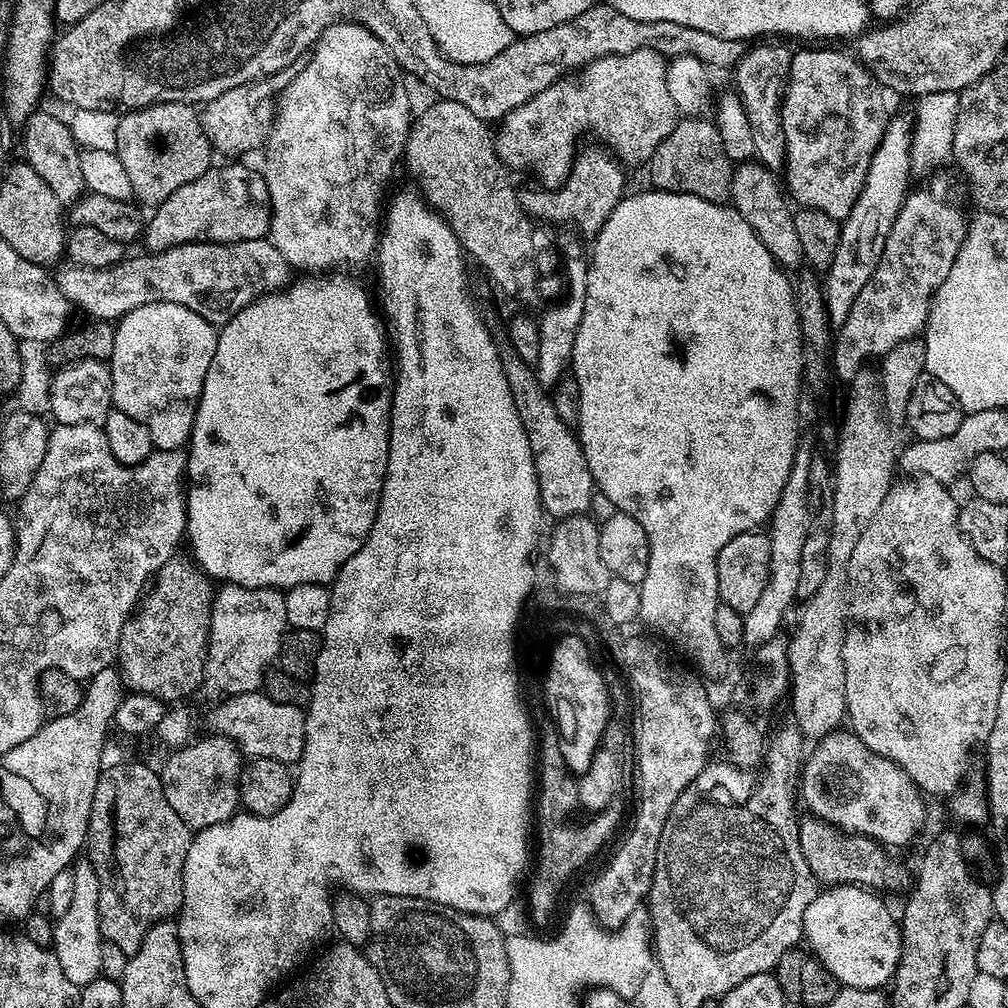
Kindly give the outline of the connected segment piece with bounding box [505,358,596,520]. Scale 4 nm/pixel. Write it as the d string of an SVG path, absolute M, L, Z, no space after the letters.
M519 358L511 359L505 361L506 381L510 385L512 405L518 410L522 428L526 430L529 455L535 460L541 507L558 520L583 515L596 496L596 487L579 437L571 425L560 418L551 393L538 382L531 365Z

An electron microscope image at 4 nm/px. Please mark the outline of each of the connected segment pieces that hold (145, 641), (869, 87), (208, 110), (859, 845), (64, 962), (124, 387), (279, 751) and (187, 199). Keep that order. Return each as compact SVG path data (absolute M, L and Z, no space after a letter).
M177 554L166 562L166 566L162 566L162 570L157 572L154 577L154 583L147 589L146 595L143 597L142 603L137 607L134 615L124 625L122 634L120 635L120 647L118 649L118 668L122 673L122 679L132 692L141 692L142 694L150 694L154 698L165 702L184 702L191 692L196 692L200 688L200 683L206 680L206 649L208 646L208 627L210 626L210 618L212 617L212 601L214 599L213 581L200 569L199 564L191 559L185 558L183 555Z
M804 46L801 52L792 52L787 88L781 105L781 126L785 132L787 156L786 188L791 199L795 203L797 200L797 205L821 211L842 222L850 214L866 182L870 162L888 128L890 113L884 101L886 89L875 79L871 67L861 63L850 52L831 52L828 48L831 47Z
M278 72L255 83L235 86L221 97L205 103L202 108L202 123L215 151L229 152L232 155L229 157L240 158L243 157L240 156L243 152L252 152L255 148L263 149L276 119L274 101L287 87L288 82L289 77L284 72Z
M811 814L801 815L798 820L800 845L806 866L810 866L813 876L821 885L856 884L859 888L879 890L881 893L900 892L904 887L909 887L910 872L908 876L907 870L894 857L888 856L889 849L879 839L871 840L868 834L853 834L848 830L839 832L828 822L827 819Z
M87 858L77 859L71 865L71 870L74 874L74 898L70 902L70 910L66 910L66 914L55 921L52 943L58 966L62 966L62 974L66 974L70 982L83 986L100 976L102 966L104 940L100 935L98 922L98 874Z
M155 300L146 306L138 306L138 310L130 310L124 316L120 317L118 323L115 325L115 330L115 337L110 341L110 348L112 348L110 367L113 378L112 403L115 411L121 412L122 414L130 414L135 420L142 422L146 426L146 430L150 430L153 449L161 452L174 450L175 448L183 449L192 439L192 427L194 426L194 418L196 417L196 407L200 404L202 386L206 382L206 374L210 370L210 362L214 362L216 337L218 335L217 325L211 324L206 318L202 318L202 314L198 314L186 306L175 304L174 302Z
M263 691L238 692L224 698L224 701L213 710L212 724L219 735L229 736L240 747L241 753L252 758L274 758L278 762L292 766L304 753L305 715L305 709L299 703L274 702L265 696Z
M228 162L221 168L209 167L194 182L180 186L161 204L155 205L152 217L147 217L142 232L142 244L149 253L165 252L179 244L233 244L243 240L263 240L272 226L272 200L268 197L268 183L258 171L251 172L244 162Z

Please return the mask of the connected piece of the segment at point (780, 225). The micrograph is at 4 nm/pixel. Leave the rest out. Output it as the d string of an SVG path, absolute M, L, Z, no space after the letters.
M744 162L735 169L732 178L731 203L734 205L740 217L752 227L758 234L762 246L770 250L777 264L785 270L793 270L805 259L802 241L795 232L795 218L790 205L789 197L773 175L763 164L759 162Z

